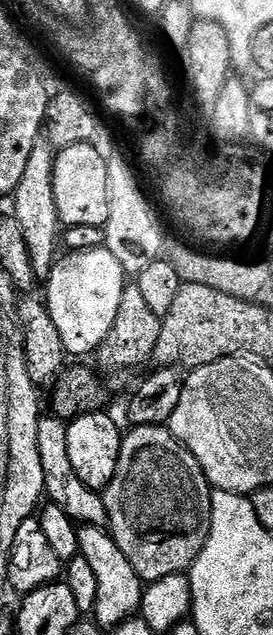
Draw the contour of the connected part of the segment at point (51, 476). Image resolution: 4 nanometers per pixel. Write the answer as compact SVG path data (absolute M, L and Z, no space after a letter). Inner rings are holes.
M45 414L38 425L38 457L42 457L44 495L52 498L49 499L51 506L63 509L77 525L107 528L108 510L104 504L104 496L86 486L78 473L74 473L74 464L70 461L68 423L54 414Z

